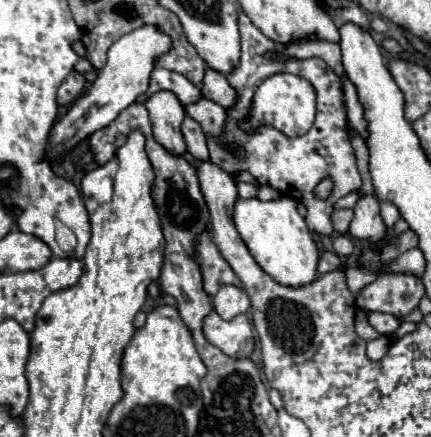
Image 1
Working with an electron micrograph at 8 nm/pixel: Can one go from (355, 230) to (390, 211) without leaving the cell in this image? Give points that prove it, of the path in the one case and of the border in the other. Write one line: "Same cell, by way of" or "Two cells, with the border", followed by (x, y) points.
Two cells, with the border (379, 201), (380, 216), (382, 217), (384, 224), (386, 224), (386, 226), (389, 229)

